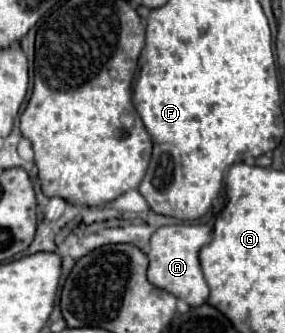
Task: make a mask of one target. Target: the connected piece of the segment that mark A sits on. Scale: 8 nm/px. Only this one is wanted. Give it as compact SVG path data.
M167 225L153 233L149 247L149 271L147 277L155 287L173 293L191 307L199 307L209 297L209 285L199 265L199 249L213 241L213 229L209 225Z

